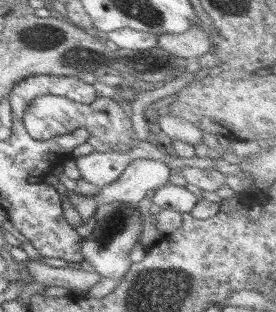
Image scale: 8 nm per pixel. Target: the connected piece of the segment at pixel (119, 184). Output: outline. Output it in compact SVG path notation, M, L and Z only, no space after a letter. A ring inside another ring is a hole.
M142 158L134 159L124 167L124 170L120 172L114 182L102 186L92 198L82 198L82 196L76 196L76 194L68 194L68 202L70 202L70 206L72 206L72 208L78 213L82 224L86 224L100 205L117 203L136 206L139 201L146 198L146 192L148 192L148 190L155 191L169 182L169 169L170 167L162 161L159 162L152 159Z

